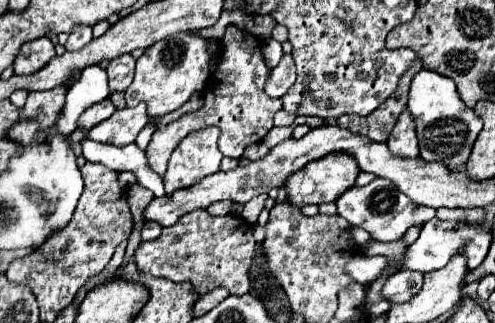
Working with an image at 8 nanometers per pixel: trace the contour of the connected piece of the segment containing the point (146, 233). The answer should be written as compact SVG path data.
M145 222L143 232L141 232L141 240L155 240L161 234L161 226L157 222Z

